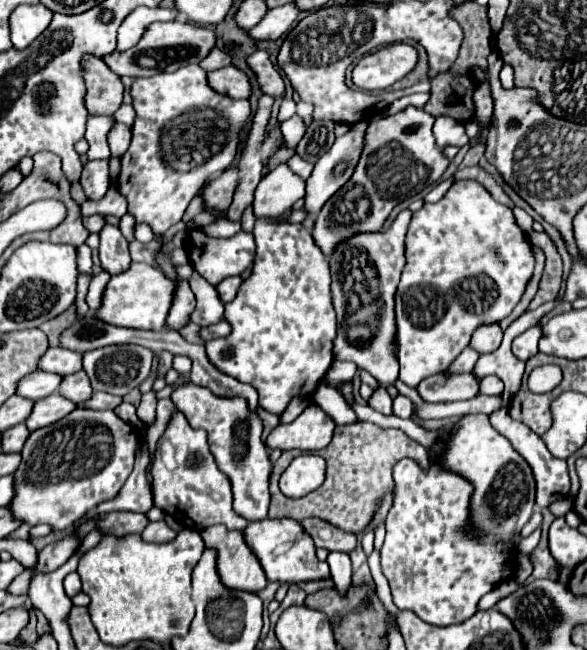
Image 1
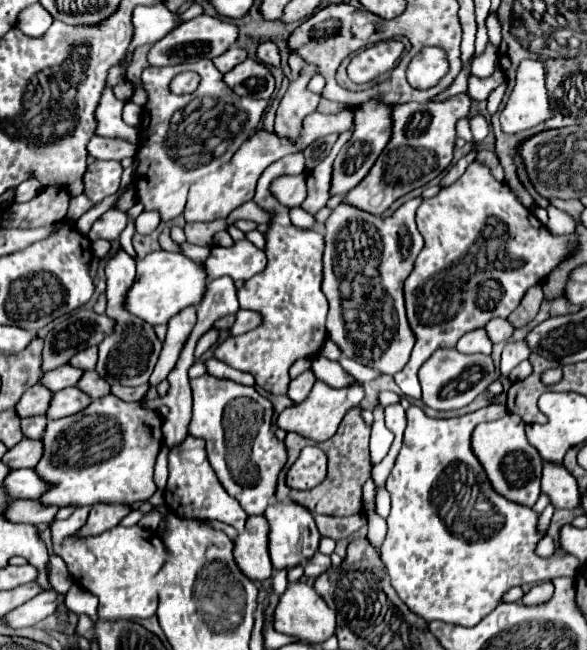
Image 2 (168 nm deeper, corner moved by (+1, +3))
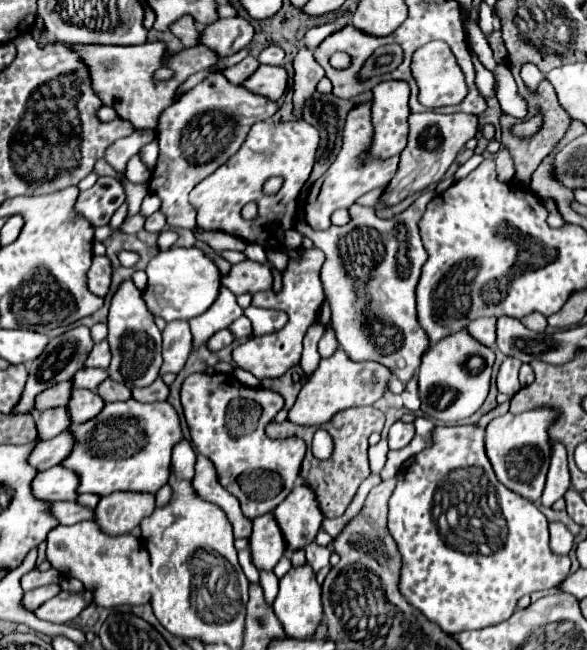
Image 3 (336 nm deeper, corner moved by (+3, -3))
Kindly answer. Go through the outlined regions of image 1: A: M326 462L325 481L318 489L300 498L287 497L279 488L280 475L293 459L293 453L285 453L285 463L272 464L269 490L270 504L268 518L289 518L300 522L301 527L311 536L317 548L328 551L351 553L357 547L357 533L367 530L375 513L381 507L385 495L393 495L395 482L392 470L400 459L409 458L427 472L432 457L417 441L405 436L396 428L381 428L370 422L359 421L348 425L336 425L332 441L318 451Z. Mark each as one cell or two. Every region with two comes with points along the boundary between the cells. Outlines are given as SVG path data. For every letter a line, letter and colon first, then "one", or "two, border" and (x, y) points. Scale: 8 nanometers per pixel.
A: two, border (300, 522), (307, 517), (317, 517), (330, 522), (342, 530), (355, 534)

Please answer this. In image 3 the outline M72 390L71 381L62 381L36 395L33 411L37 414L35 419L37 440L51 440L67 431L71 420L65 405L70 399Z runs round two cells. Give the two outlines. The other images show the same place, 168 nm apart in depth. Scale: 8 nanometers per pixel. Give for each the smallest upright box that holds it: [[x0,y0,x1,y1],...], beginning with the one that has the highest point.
[[34,381,73,414],[35,407,71,440]]

